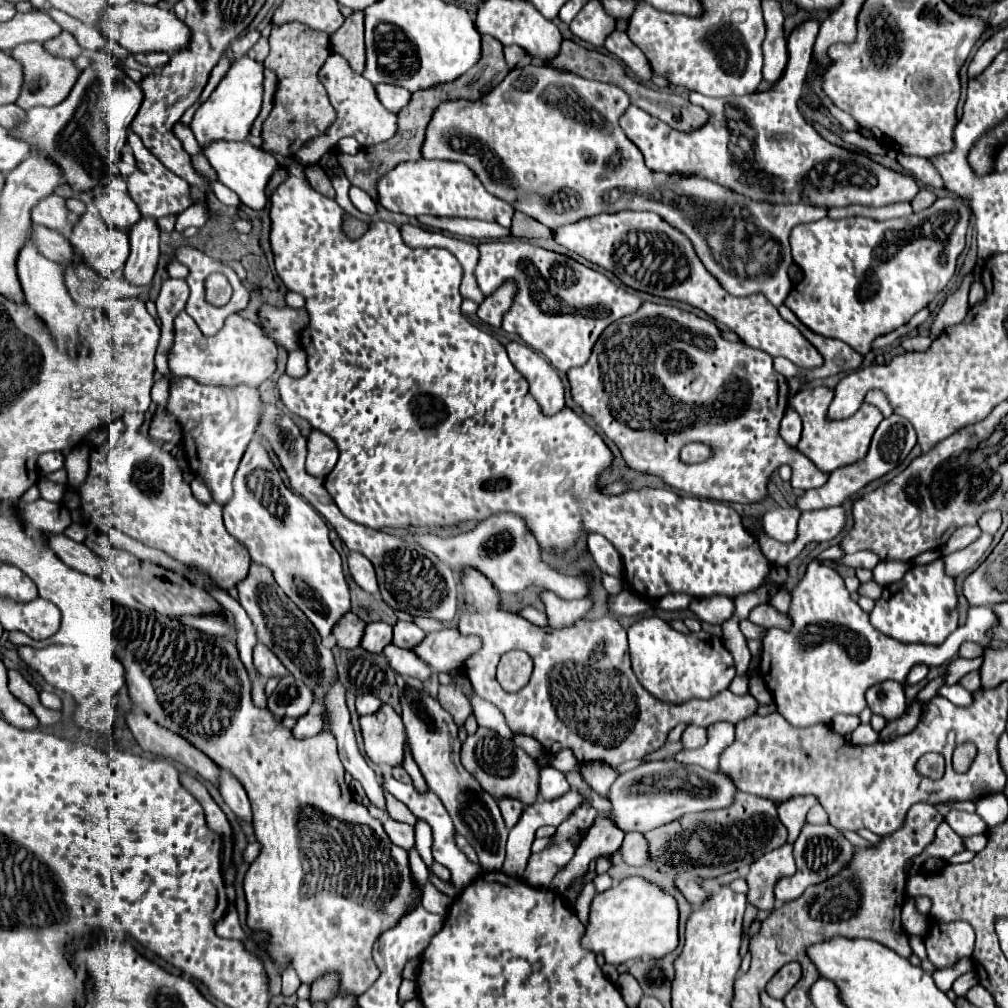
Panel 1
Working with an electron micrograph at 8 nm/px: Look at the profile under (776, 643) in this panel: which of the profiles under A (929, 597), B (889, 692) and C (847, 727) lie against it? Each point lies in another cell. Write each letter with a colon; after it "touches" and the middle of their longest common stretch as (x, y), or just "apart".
A: touches (904, 642)
B: touches (880, 682)
C: touches (843, 714)

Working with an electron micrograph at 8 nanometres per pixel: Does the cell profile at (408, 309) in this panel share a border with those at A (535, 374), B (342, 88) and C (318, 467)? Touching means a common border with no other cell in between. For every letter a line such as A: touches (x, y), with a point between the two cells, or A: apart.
A: touches (529, 386)
B: touches (299, 161)
C: touches (336, 447)

